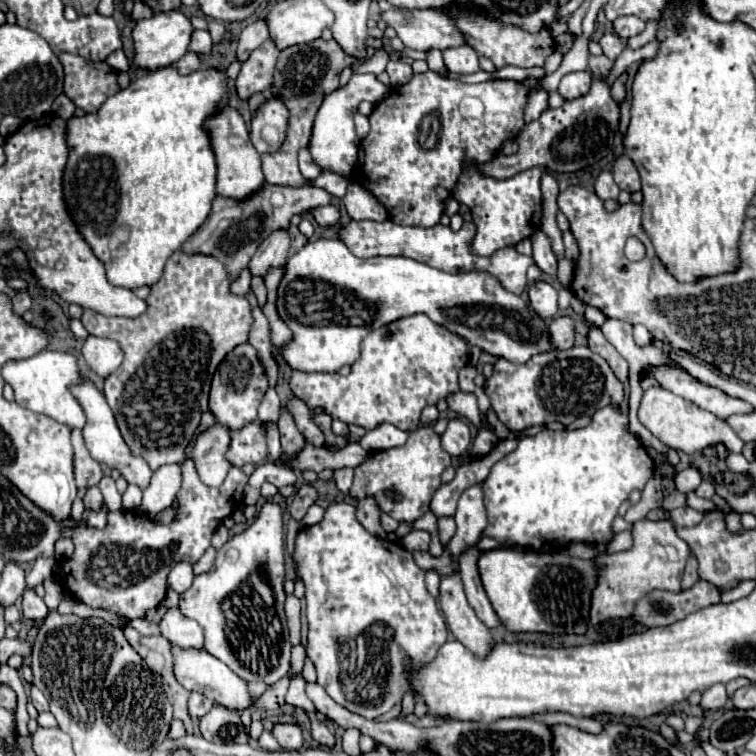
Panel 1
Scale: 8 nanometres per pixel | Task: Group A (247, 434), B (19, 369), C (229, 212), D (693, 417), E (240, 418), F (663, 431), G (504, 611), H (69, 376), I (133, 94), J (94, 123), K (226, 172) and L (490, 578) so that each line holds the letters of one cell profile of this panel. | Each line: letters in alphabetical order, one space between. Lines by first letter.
A
B H
C
D F
E
G L
I J
K

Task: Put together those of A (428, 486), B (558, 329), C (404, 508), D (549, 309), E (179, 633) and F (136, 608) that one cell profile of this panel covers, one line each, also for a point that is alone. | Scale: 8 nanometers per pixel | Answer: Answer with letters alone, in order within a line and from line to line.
A C
B
D
E
F

